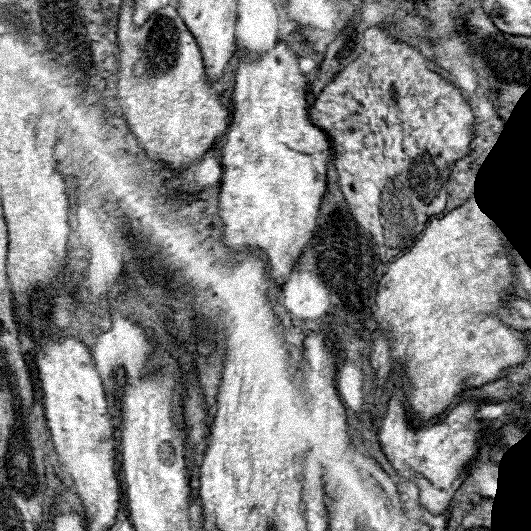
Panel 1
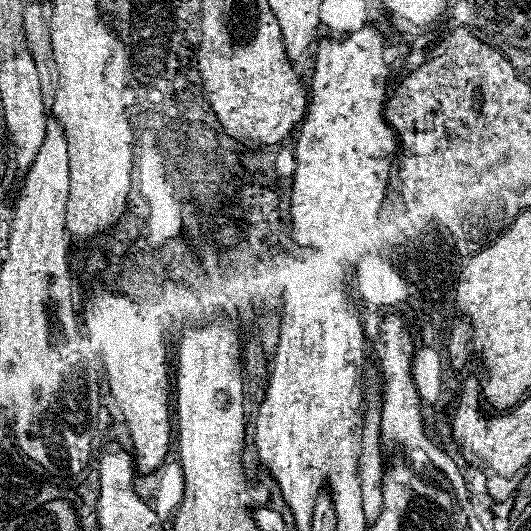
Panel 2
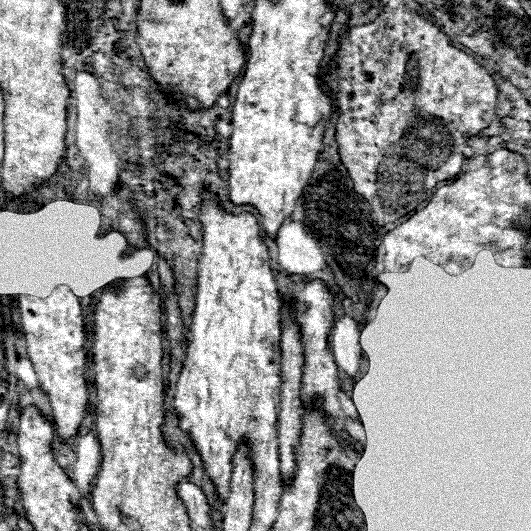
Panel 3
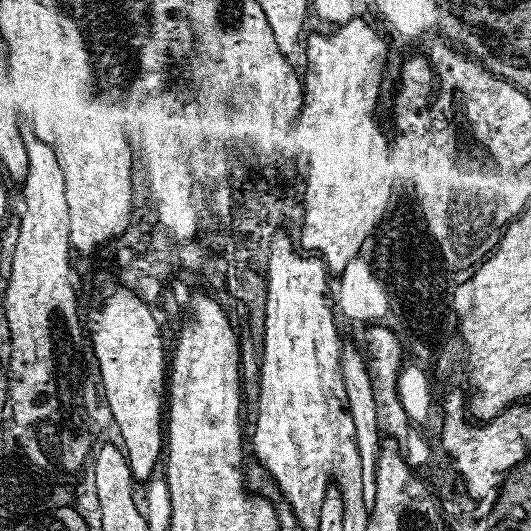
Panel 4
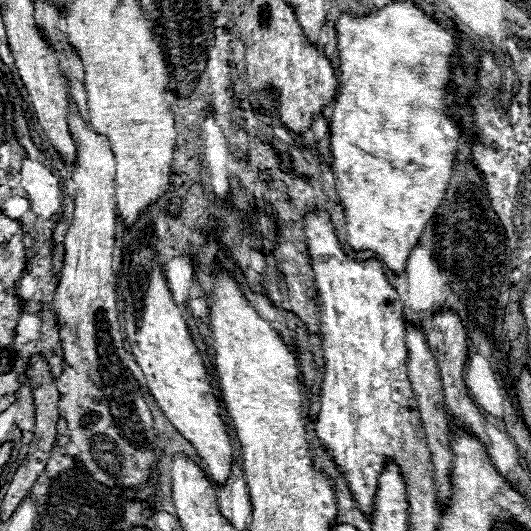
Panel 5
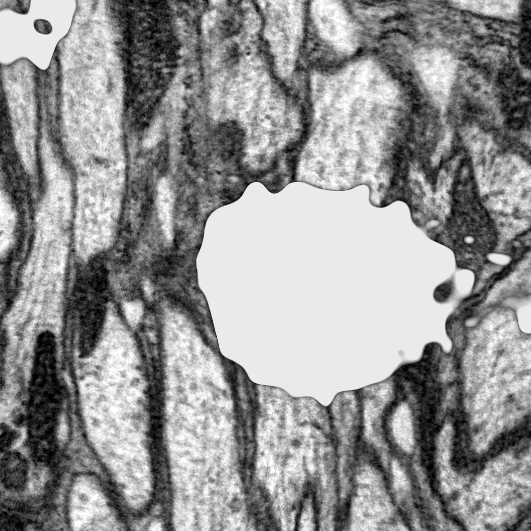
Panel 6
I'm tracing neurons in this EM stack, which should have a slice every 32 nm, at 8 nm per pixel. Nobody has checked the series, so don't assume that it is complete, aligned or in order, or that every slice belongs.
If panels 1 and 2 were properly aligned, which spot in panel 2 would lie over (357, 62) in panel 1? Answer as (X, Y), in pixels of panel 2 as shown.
(444, 58)

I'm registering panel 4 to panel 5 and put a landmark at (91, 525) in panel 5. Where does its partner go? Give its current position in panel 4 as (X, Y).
(31, 502)

